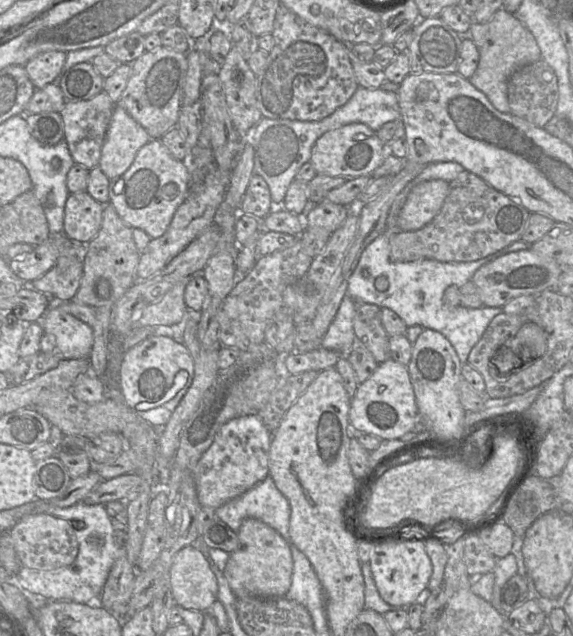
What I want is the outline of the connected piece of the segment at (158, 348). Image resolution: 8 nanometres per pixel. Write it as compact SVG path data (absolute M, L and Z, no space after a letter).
M159 331L124 353L119 371L119 388L129 408L153 427L163 428L192 384L193 377L194 363L187 347L179 338L174 338L172 332Z

